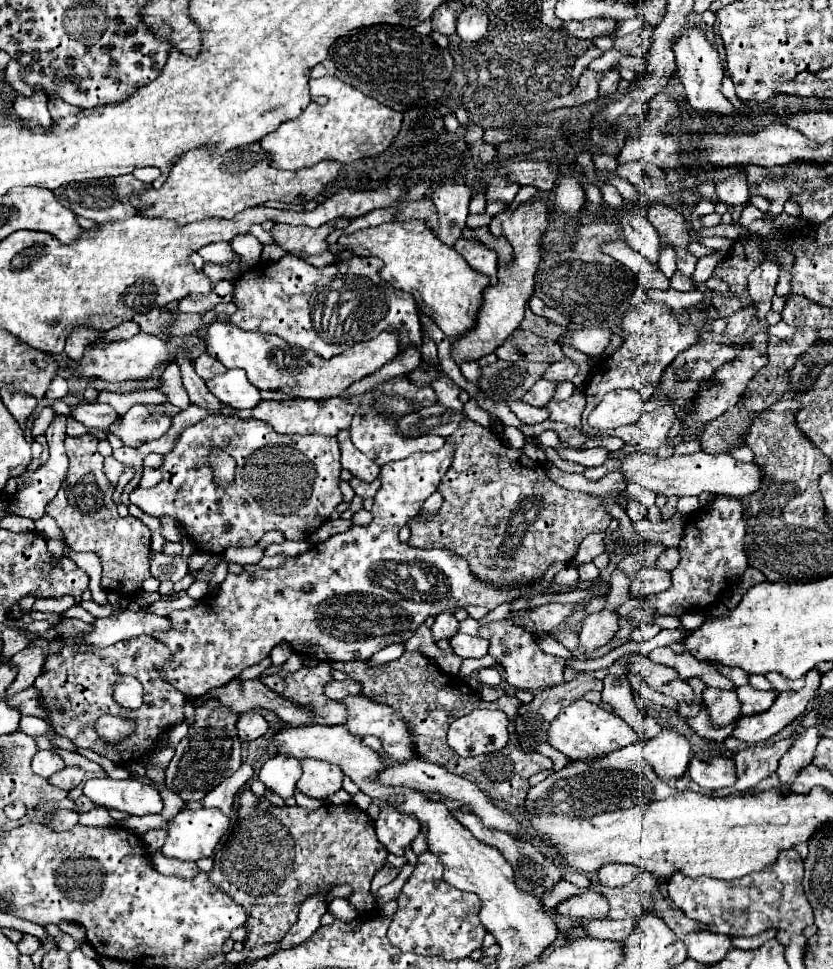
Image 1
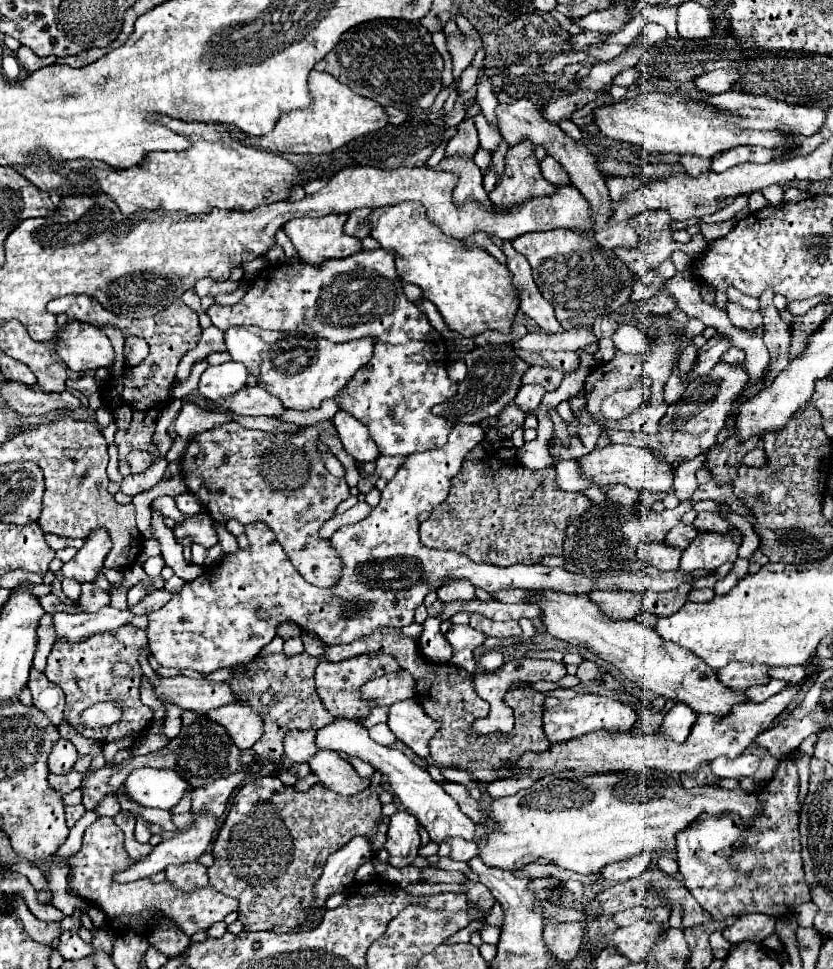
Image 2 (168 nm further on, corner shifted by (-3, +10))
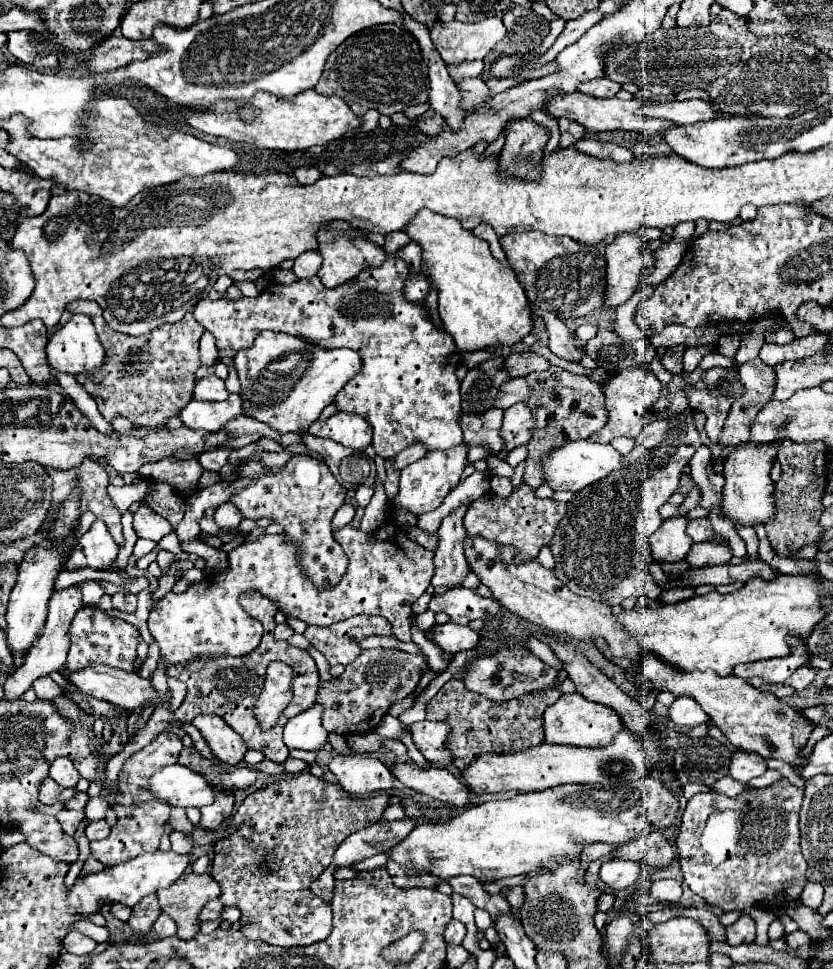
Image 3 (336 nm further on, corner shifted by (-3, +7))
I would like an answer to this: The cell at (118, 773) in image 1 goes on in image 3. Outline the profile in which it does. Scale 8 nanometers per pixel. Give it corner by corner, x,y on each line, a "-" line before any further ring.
39,677
35,683
33,683
33,689
35,689
35,693
37,693
37,699
41,699
41,701
53,701
55,697
59,697
59,695
63,695
61,693
61,687
51,679
51,677

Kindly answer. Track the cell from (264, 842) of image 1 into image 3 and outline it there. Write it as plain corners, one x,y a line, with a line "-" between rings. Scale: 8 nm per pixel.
293,777
247,795
229,823
235,829
215,843
211,871
221,887
221,903
241,911
241,933
281,947
323,941
331,933
331,905
313,895
309,885
331,865
333,853
351,833
381,821
387,803
385,793
379,799
327,797
315,805
293,801

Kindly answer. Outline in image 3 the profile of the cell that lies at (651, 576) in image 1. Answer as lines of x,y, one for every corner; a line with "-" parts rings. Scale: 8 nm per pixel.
665,519
661,527
651,535
651,551
655,561
683,561
693,541
685,533
687,519

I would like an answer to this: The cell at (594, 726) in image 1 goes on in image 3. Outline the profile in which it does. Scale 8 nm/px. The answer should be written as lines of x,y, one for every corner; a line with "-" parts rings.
579,693
573,695
561,695
557,703
545,709
545,743
555,745
575,745
575,747
601,747
609,745
617,731
623,729
621,717
617,717
617,711
597,705
593,701
587,701

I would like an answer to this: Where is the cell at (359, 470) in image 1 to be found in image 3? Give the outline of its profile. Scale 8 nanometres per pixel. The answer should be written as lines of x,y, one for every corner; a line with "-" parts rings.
335,413
325,423
313,423
309,427
311,435
333,439
345,447
365,451
371,443
371,427
363,417
351,413

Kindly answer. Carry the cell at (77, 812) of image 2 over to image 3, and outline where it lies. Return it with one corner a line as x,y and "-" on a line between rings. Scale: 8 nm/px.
63,809
61,813
57,813
57,819
59,819
59,823
67,835
75,835
83,817
85,817
83,811
71,811
71,809

